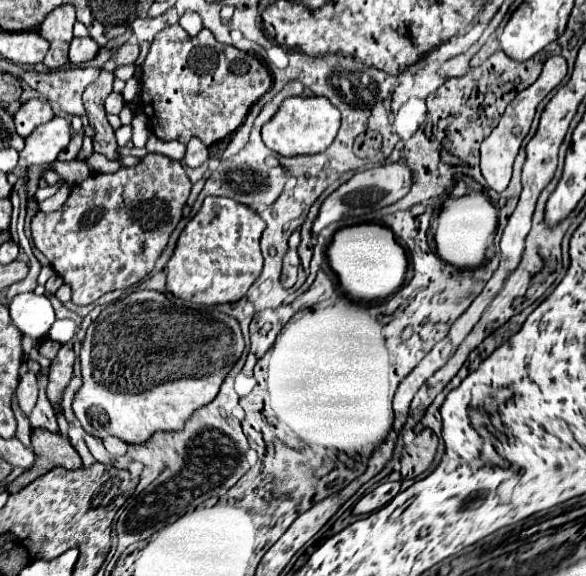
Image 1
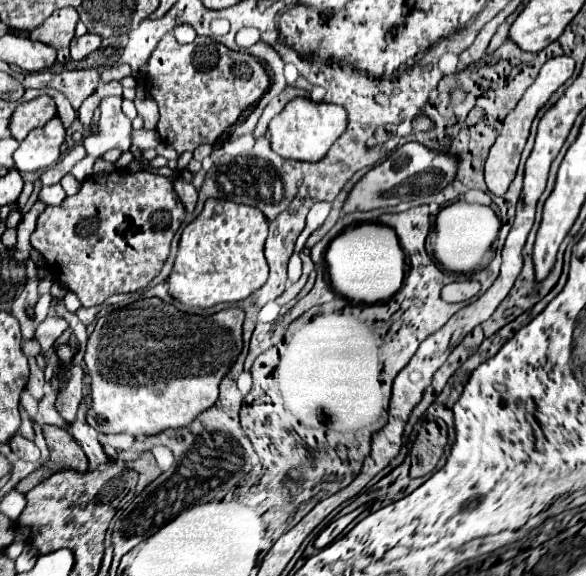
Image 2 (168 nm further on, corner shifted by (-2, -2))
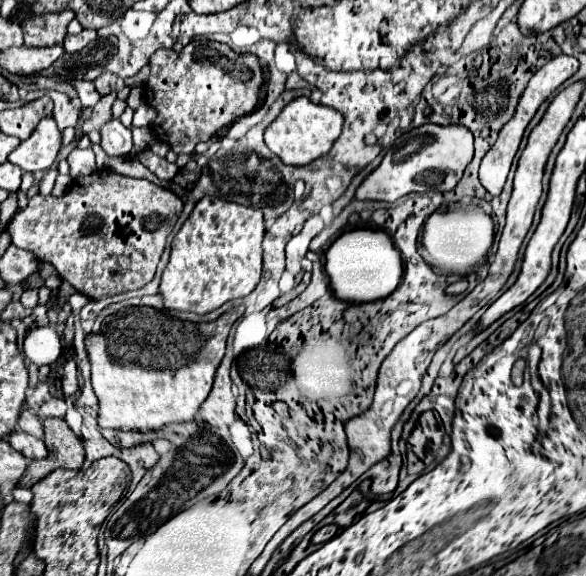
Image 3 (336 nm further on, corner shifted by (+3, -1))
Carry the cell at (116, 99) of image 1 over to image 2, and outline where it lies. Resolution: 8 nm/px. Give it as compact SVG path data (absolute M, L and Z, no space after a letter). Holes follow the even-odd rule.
M108 96L100 102L100 122L98 122L98 132L96 136L86 136L84 138L84 148L86 148L86 158L80 160L74 168L72 168L72 176L76 176L76 180L84 180L88 178L88 174L92 174L92 166L94 160L98 160L104 152L118 148L120 152L128 152L132 146L132 120L126 118L126 114L120 108L122 98L118 96Z

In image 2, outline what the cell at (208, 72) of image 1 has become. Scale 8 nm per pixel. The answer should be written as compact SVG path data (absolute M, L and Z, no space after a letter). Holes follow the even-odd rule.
M166 34L158 48L152 52L148 60L148 80L150 80L150 96L158 102L160 120L158 134L164 144L170 144L178 154L186 150L196 150L200 144L214 144L216 138L228 130L246 108L256 104L268 90L270 80L264 66L250 54L234 52L224 44L212 42L210 38L198 36L192 44L176 42L174 34Z

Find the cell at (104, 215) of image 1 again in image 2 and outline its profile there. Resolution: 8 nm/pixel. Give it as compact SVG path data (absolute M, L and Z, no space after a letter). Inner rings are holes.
M114 170L110 174L88 176L74 196L68 196L58 206L46 206L46 210L38 216L30 242L48 262L56 282L74 292L82 306L98 306L114 294L142 290L158 276L168 258L170 242L184 222L184 216L186 210L172 188L170 176L152 174L148 170Z

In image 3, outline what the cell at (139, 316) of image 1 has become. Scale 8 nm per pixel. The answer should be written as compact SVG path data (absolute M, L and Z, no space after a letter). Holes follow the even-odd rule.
M127 307L105 317L99 333L85 337L85 349L91 365L91 385L99 399L99 427L119 431L157 431L169 423L191 421L203 401L209 397L213 375L225 355L225 345L233 323L243 315L245 307L233 307L215 321L193 323L173 317L153 307Z

